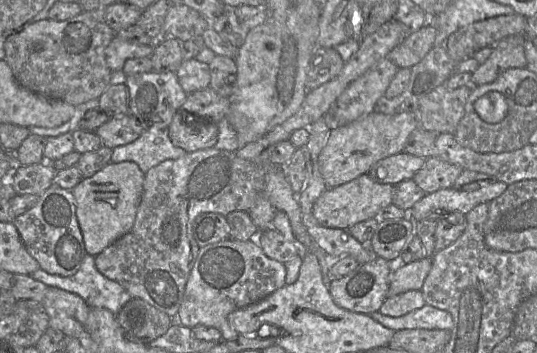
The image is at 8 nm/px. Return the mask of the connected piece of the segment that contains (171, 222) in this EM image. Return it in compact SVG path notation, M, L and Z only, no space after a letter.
M216 147L187 152L178 159L169 159L151 168L144 174L141 201L132 229L95 256L97 270L106 278L117 282L132 298L138 298L172 319L177 317L190 271L197 258L200 246L192 234L192 224L203 213L218 213L223 216L233 211L247 211L256 195L264 191L270 166L263 166L243 159L236 152Z

